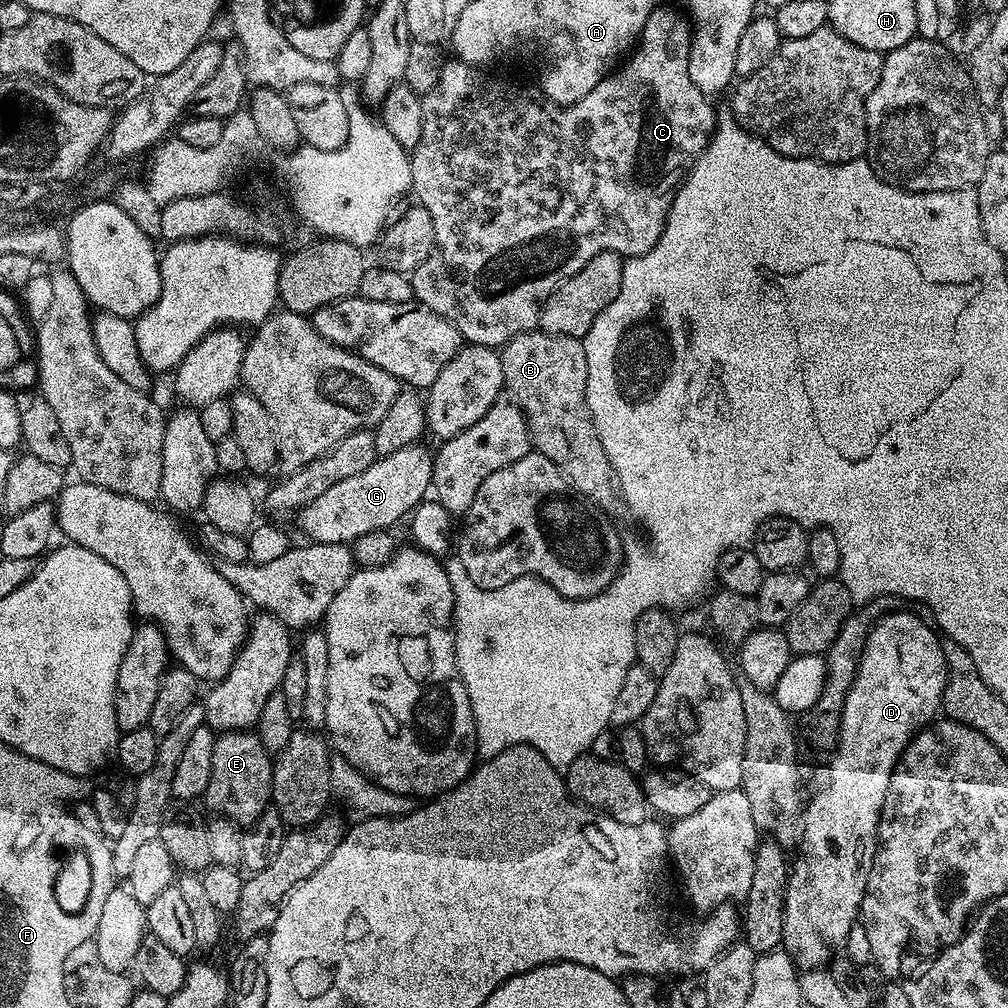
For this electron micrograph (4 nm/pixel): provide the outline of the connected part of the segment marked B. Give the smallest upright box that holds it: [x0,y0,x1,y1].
[499,330,618,508]

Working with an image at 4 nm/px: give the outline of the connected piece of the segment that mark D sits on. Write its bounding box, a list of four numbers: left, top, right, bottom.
[782,611,948,970]

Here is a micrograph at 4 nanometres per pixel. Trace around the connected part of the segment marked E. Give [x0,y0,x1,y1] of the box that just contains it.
[203,731,272,826]

